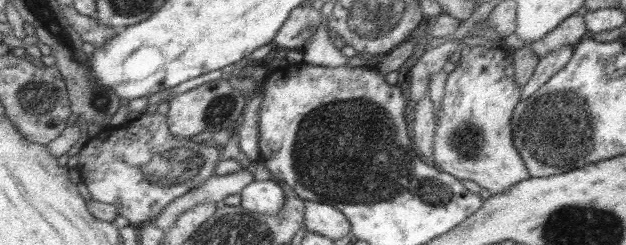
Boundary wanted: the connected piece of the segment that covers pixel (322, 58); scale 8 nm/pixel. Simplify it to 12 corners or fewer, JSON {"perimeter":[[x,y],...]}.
{"perimeter":[[320,25],[301,49],[302,62],[330,68],[346,66],[341,54]]}

